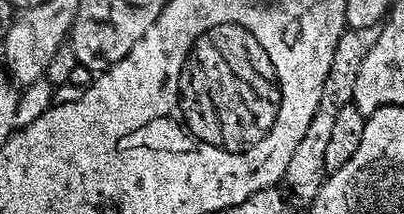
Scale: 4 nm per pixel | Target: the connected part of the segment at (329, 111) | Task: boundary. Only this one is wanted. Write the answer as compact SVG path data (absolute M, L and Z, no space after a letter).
M384 17L368 26L346 26L339 37L339 49L335 49L335 62L331 64L331 73L327 73L327 85L323 89L319 109L315 109L315 117L311 117L311 125L307 125L307 133L303 133L303 141L295 152L296 162L301 162L307 170L317 171L328 164L331 129L335 129L335 121L343 105L358 94L363 65L367 65L367 57L371 57L375 45L379 45L379 37L383 37L388 24L388 18Z

